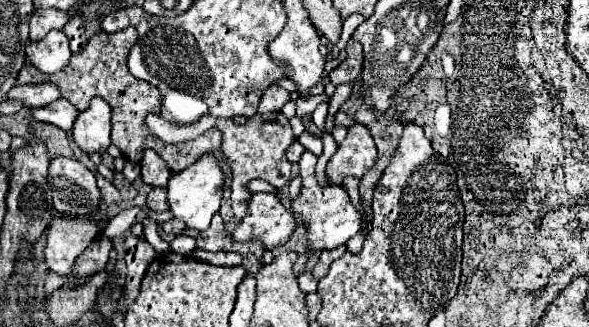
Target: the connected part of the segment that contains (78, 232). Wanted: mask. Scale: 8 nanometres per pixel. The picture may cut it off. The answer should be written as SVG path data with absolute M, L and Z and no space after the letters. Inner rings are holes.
M54 213L52 215L52 223L46 235L46 249L44 249L44 263L50 271L54 271L56 275L64 277L66 283L60 289L74 289L74 287L82 287L84 283L90 281L84 277L72 277L72 267L76 263L76 259L90 247L90 243L100 235L102 231L102 221L94 221L90 217L62 217L62 213Z

